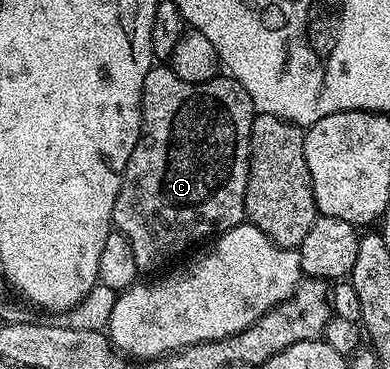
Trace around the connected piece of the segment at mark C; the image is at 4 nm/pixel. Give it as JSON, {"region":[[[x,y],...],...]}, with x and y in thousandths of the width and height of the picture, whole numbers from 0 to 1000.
{"region":[[[433,176],[387,179],[379,209],[369,209],[364,233],[364,366],[328,425],[328,447],[313,474],[308,523],[297,534],[290,602],[297,623],[318,631],[318,642],[328,642],[331,659],[338,661],[338,686],[349,696],[356,737],[395,734],[403,724],[421,721],[444,691],[462,688],[474,669],[487,669],[495,659],[513,656],[515,648],[536,650],[626,602],[631,593],[631,504],[641,477],[641,352],[654,309],[646,263],[636,263],[626,230],[615,230],[600,214],[562,209],[531,225],[462,220],[462,209],[451,209],[451,198]]]}

